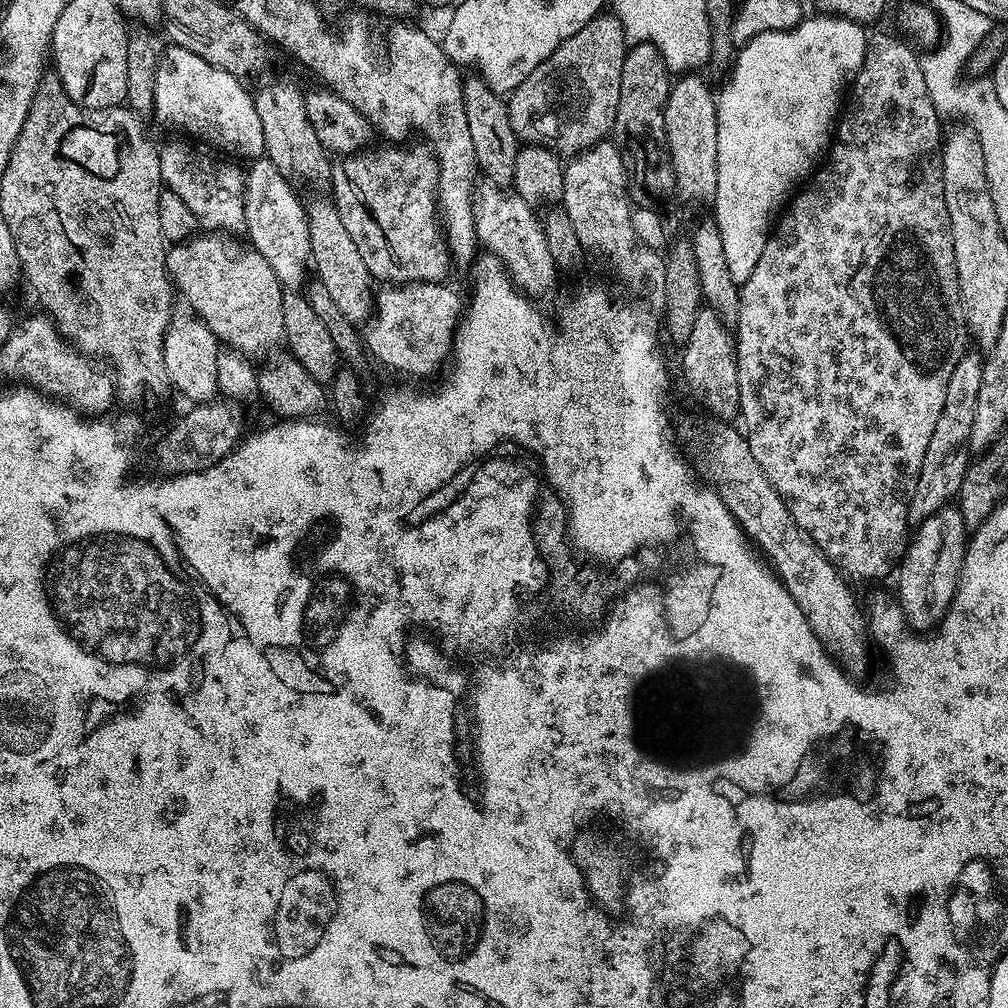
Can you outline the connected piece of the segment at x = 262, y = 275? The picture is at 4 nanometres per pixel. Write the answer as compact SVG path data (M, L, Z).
M197 234L182 244L172 244L164 253L164 265L175 291L184 295L183 303L206 322L206 326L216 335L217 340L229 349L255 358L263 352L271 353L277 347L275 344L284 340L282 298L285 289L278 274L270 270L270 262L266 262L266 258L262 258L256 248L244 242L239 244L236 240L239 239L225 238L220 234Z

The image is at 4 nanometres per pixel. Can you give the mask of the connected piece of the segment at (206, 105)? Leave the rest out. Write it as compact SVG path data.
M165 47L154 82L155 119L158 118L166 127L173 128L176 131L173 133L183 134L197 141L205 140L206 143L221 148L224 151L221 153L229 157L263 157L265 150L262 122L258 122L253 93L247 92L243 86L245 85L240 78L232 77L225 70L210 65L190 50Z

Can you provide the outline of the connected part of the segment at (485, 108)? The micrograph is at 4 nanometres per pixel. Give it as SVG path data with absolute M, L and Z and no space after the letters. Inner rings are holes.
M472 75L464 80L464 109L466 122L470 126L470 142L474 142L476 164L483 175L485 172L485 179L489 183L497 184L499 188L508 188L514 180L515 162L522 144L516 139L510 126L510 114L505 97L495 92L483 76Z

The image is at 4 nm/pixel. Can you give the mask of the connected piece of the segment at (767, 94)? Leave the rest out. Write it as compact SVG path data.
M809 15L807 18L804 18L800 21L800 24L792 29L758 34L748 44L741 47L735 53L734 59L730 64L730 71L732 70L732 73L729 74L728 81L724 84L724 89L719 89L716 97L716 117L718 118L718 186L716 187L716 198L714 201L714 207L716 207L714 219L718 226L718 234L722 234L722 247L726 249L726 267L730 270L730 278L734 278L734 282L738 285L744 284L746 278L750 278L750 274L754 274L754 266L758 266L758 258L762 258L762 250L766 246L770 229L773 227L778 213L789 203L793 193L815 173L822 157L829 151L830 145L834 140L834 133L838 127L838 117L842 112L842 101L845 99L852 81L855 80L858 70L866 58L869 33L866 31L865 25L856 24L854 21L847 20L841 16L815 15L812 17Z

